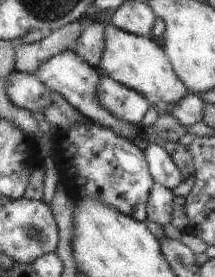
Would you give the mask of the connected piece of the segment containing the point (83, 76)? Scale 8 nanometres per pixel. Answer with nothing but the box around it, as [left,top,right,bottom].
[34,48,139,143]

